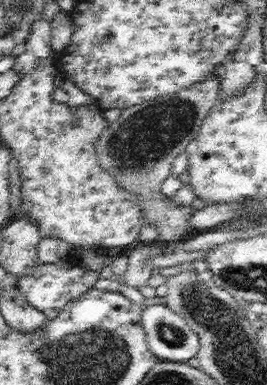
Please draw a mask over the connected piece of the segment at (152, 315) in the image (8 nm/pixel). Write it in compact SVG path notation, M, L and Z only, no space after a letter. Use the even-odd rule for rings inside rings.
M167 305L144 307L141 322L150 351L159 359L188 361L199 352L199 335L193 327Z

